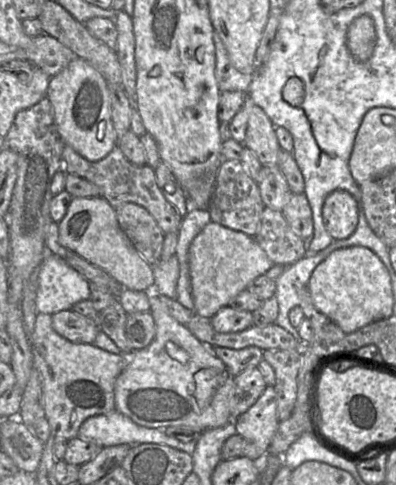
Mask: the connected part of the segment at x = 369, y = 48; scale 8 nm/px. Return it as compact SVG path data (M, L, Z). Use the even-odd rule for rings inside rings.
M368 15L355 18L348 27L346 45L358 61L367 61L374 50L376 35L373 20Z

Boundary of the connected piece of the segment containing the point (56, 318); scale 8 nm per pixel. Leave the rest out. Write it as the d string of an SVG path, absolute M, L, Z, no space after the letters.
M63 310L53 314L52 327L60 336L74 343L93 344L100 332L95 320L73 310Z

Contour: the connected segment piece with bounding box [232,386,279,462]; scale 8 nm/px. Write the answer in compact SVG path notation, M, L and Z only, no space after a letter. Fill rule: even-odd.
M266 386L258 400L236 419L236 434L246 440L243 456L261 462L278 427L276 391Z

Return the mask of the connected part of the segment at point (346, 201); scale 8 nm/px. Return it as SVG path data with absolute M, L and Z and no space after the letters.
M335 190L324 200L322 208L326 231L334 240L350 237L358 224L358 204L347 191Z

